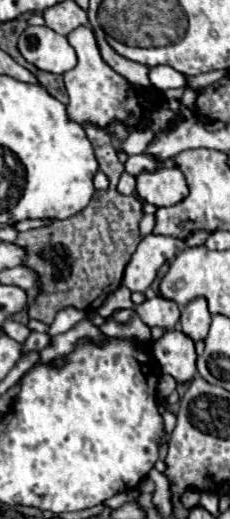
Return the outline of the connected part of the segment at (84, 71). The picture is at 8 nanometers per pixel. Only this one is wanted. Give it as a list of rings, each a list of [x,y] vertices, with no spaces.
[[[79,26],[73,32],[67,34],[69,44],[75,48],[77,52],[77,66],[71,68],[69,72],[65,72],[65,88],[69,94],[69,104],[67,104],[67,116],[71,120],[75,120],[77,124],[91,124],[97,128],[107,130],[109,124],[113,124],[115,120],[123,122],[125,126],[131,128],[131,112],[133,112],[133,104],[141,106],[141,110],[145,114],[149,114],[151,108],[161,104],[161,92],[153,90],[153,96],[149,98],[149,92],[141,92],[127,82],[123,76],[119,76],[99,54],[99,46],[95,40],[95,34],[91,32],[89,26]]]

